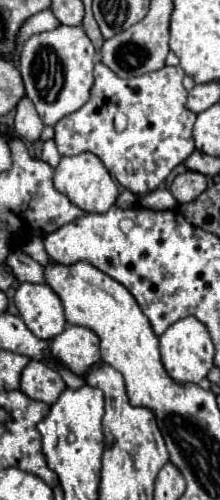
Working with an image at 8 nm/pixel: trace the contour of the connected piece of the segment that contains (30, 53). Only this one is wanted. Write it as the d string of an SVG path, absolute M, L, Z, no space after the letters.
M59 25L55 31L33 35L27 43L23 43L19 73L25 83L25 93L35 103L45 125L55 125L59 119L71 115L87 103L93 89L93 65L95 47L83 27Z

